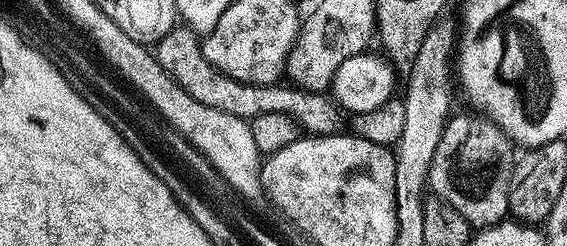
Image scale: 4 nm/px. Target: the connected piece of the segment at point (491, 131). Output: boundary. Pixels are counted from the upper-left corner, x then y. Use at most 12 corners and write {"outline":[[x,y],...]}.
{"outline":[[452,115],[427,183],[472,229],[508,215],[517,152],[490,116]]}

